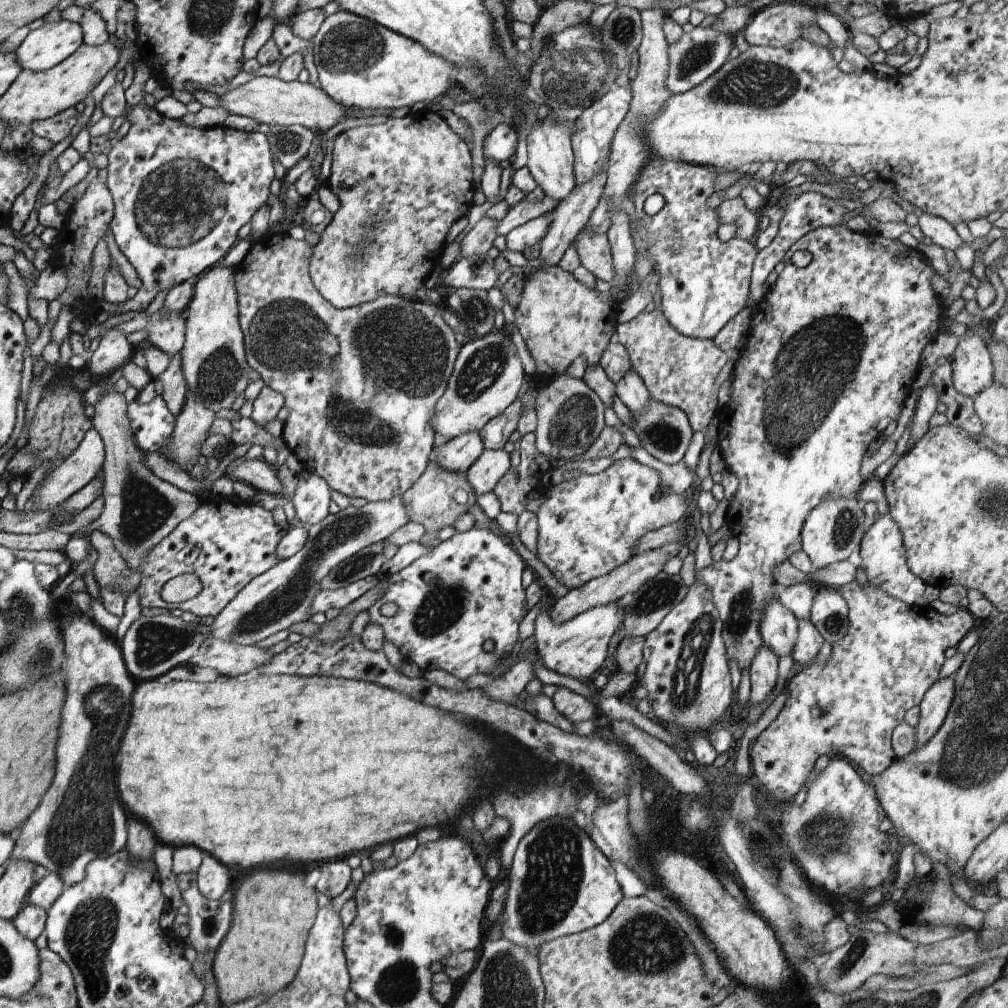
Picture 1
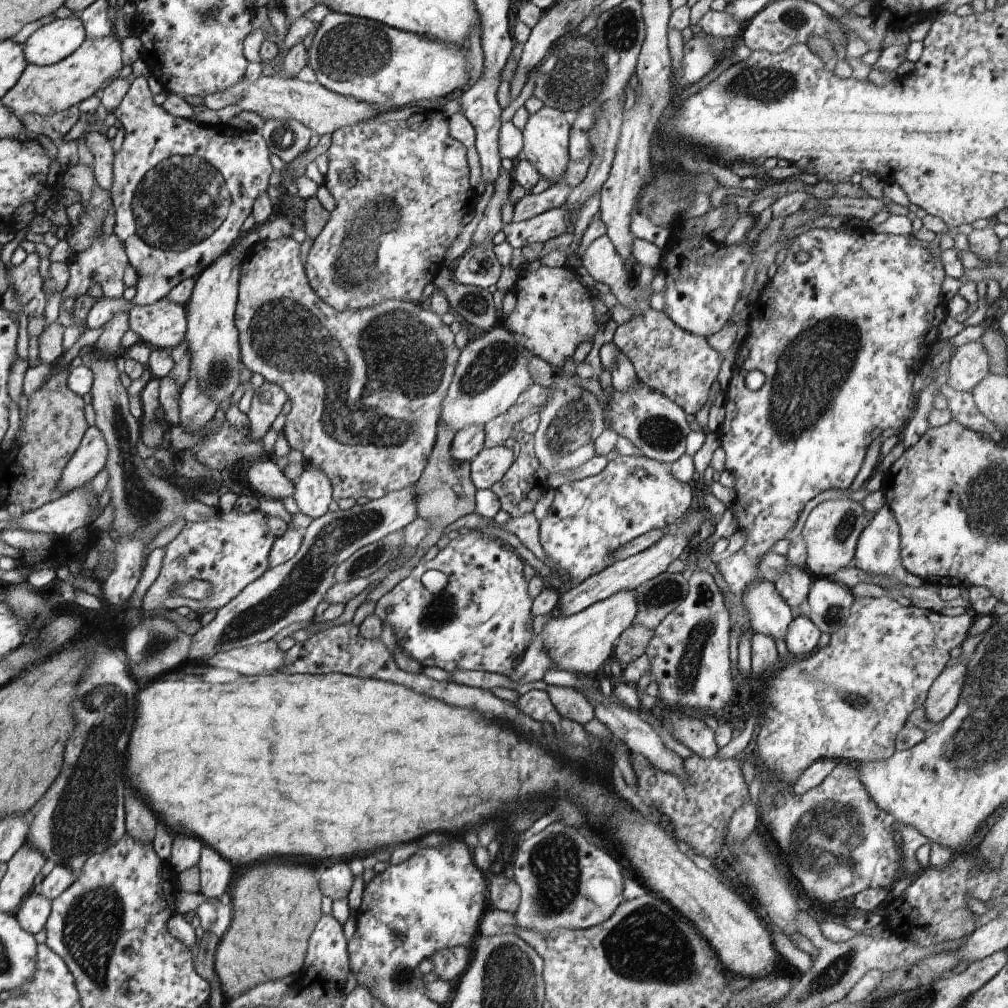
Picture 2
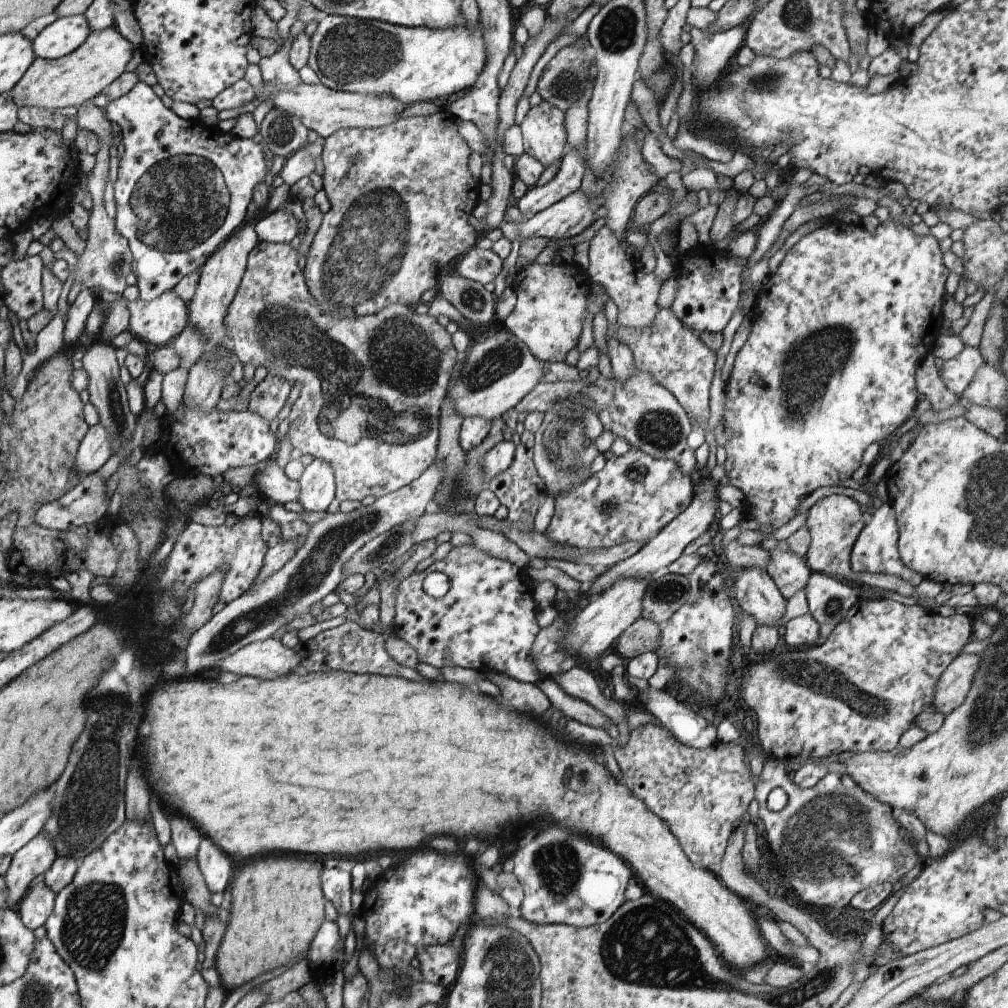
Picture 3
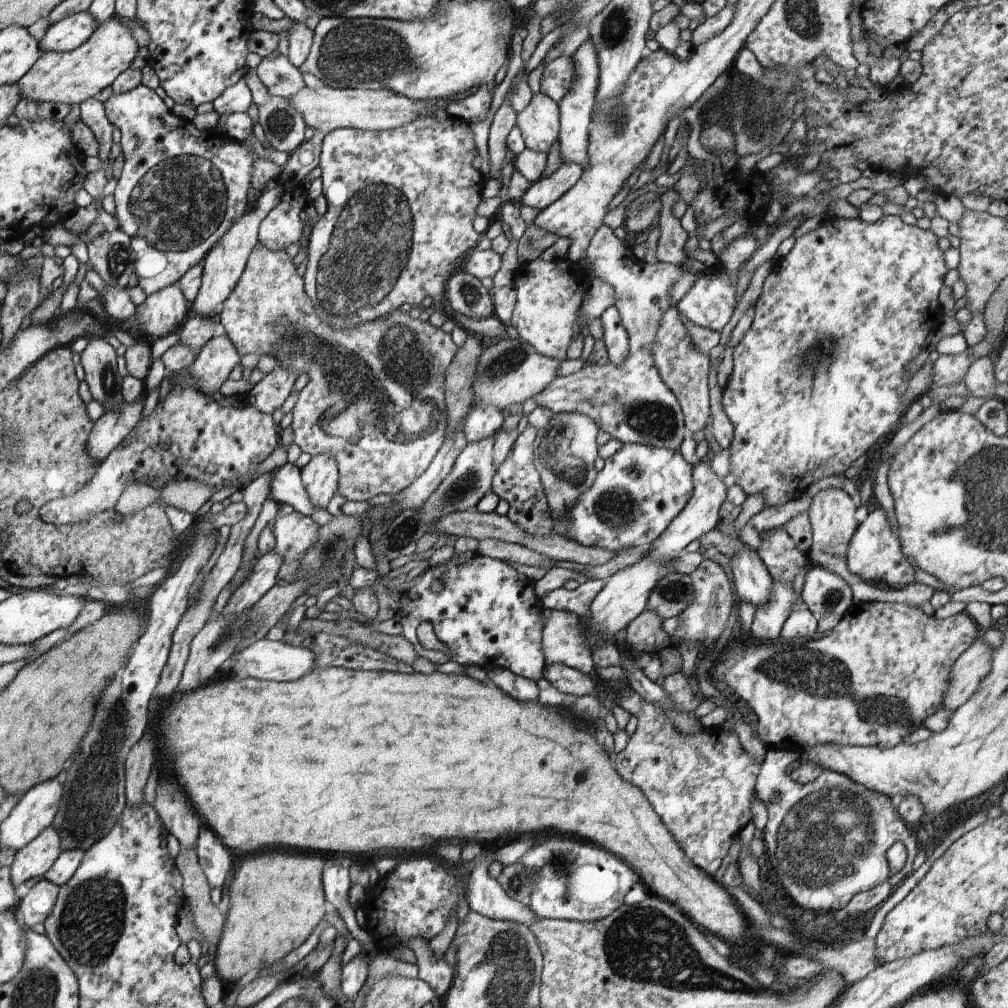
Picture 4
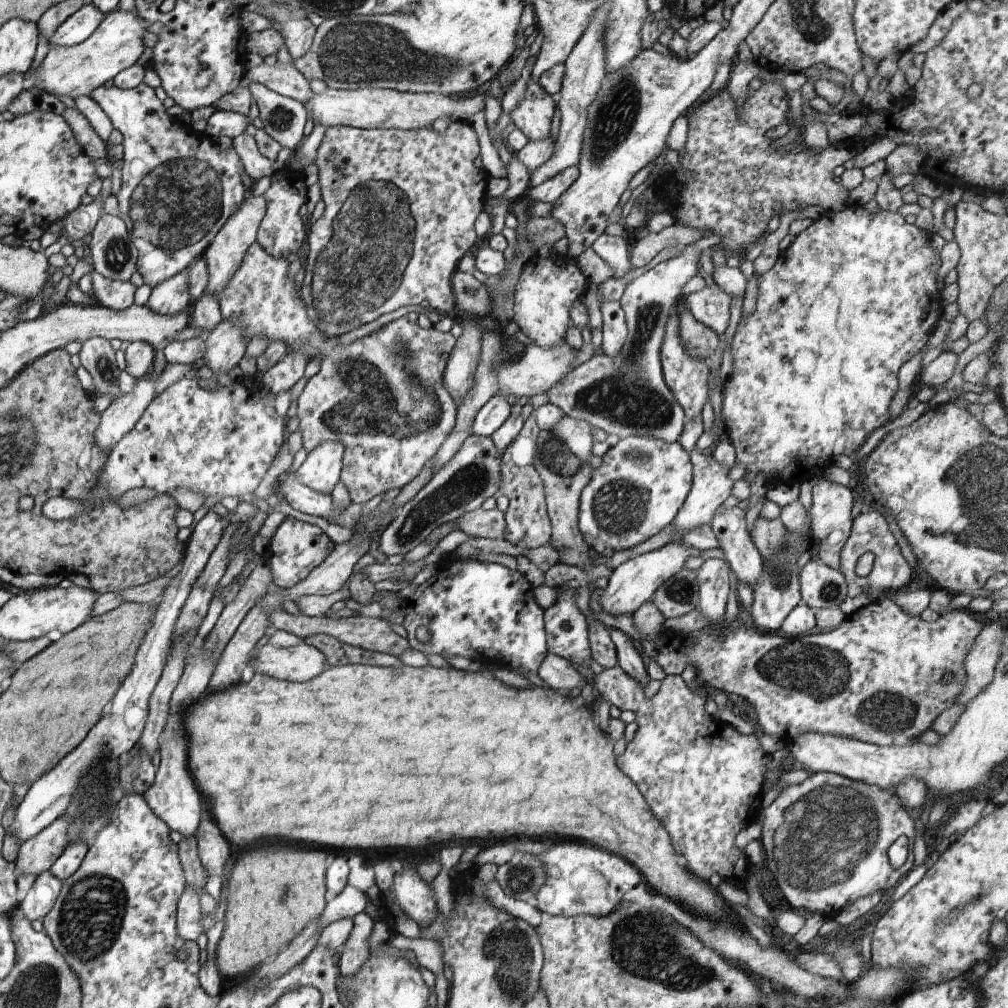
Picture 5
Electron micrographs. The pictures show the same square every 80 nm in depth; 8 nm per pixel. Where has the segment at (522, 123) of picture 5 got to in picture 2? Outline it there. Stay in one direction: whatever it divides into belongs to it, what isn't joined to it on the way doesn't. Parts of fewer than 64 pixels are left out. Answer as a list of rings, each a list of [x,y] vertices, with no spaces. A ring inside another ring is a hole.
[[[545,104],[534,114],[528,117],[525,128],[523,128],[523,152],[540,173],[552,181],[552,184],[562,182],[564,171],[569,159],[569,136],[571,124],[568,123],[562,109]]]

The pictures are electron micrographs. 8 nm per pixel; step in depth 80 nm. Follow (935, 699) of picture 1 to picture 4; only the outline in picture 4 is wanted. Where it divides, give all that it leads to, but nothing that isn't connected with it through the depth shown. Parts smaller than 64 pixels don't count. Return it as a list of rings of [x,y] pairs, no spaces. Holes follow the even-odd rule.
[[[983,632],[972,646],[955,660],[949,676],[949,687],[943,696],[943,708],[955,711],[962,706],[990,674],[993,650],[982,641]]]

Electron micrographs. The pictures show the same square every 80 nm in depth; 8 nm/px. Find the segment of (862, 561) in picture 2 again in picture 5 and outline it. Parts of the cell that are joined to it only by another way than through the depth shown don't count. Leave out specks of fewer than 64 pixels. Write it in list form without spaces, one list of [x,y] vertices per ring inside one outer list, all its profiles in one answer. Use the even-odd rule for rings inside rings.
[[[865,510],[853,520],[850,536],[840,551],[839,571],[845,576],[847,582],[847,593],[840,603],[839,609],[847,617],[858,609],[864,608],[870,601],[885,597],[887,592],[899,591],[906,588],[910,583],[914,570],[908,565],[900,551],[896,538],[886,518],[876,510]],[[872,552],[874,562],[870,573],[861,577],[856,574],[856,562],[862,554]]]

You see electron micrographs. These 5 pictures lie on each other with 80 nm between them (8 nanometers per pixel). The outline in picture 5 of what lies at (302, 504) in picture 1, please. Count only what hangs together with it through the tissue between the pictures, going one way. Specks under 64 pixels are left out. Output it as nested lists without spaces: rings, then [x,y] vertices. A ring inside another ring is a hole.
[[[340,440],[326,441],[308,452],[296,472],[297,479],[311,489],[331,494],[341,480],[345,446]]]

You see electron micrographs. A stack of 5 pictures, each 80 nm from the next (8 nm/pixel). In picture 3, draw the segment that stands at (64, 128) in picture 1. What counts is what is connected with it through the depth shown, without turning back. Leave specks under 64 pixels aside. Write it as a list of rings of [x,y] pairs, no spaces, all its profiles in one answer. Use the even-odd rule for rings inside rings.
[[[21,106],[17,109],[17,118],[35,128],[51,128],[62,131],[66,120],[78,114],[79,107],[64,107],[59,109],[43,109],[31,106]]]

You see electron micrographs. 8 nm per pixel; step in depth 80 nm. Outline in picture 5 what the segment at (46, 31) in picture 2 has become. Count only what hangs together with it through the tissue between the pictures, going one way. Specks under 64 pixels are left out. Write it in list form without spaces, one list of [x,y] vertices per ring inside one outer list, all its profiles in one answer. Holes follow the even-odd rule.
[[[88,2],[67,18],[50,40],[50,45],[74,46],[83,43],[104,22],[103,12]]]

